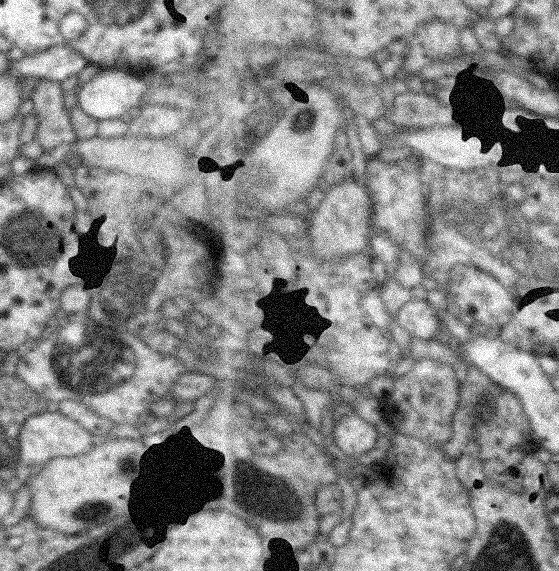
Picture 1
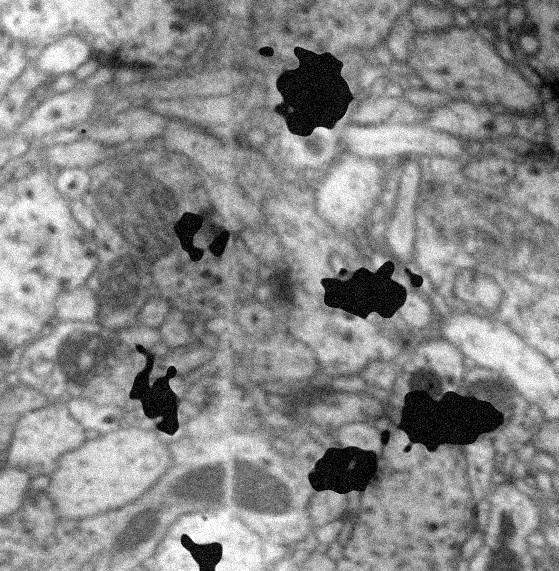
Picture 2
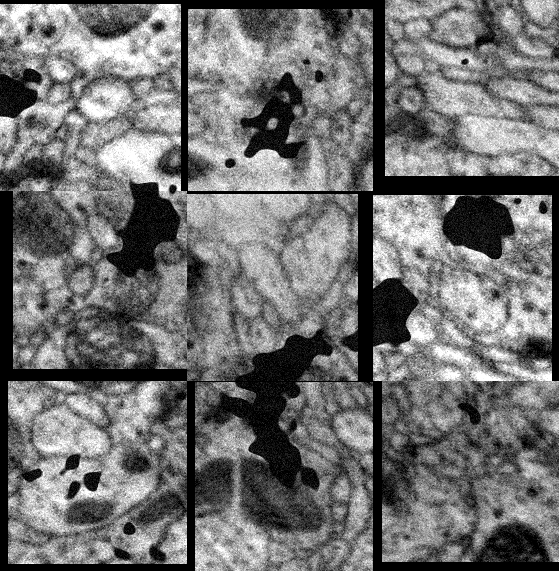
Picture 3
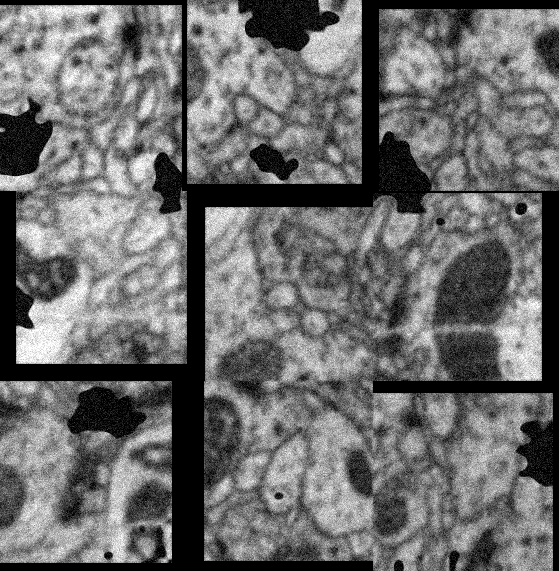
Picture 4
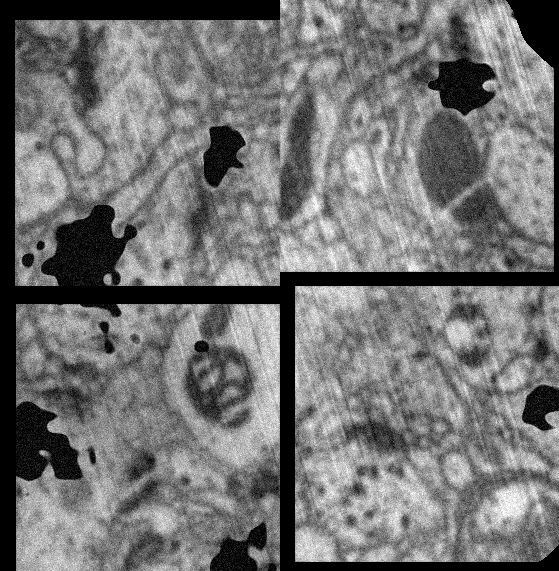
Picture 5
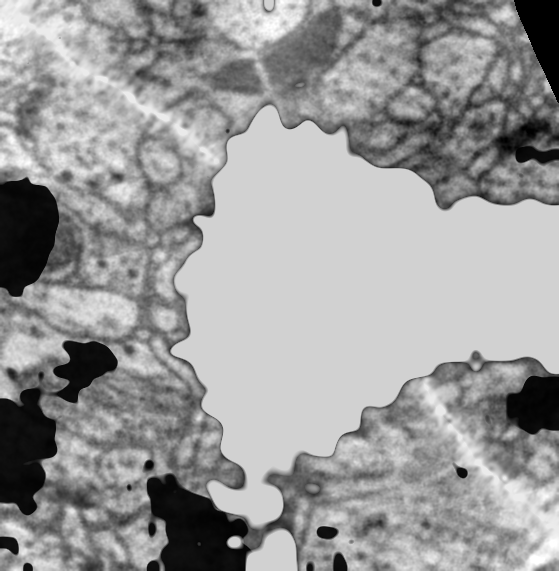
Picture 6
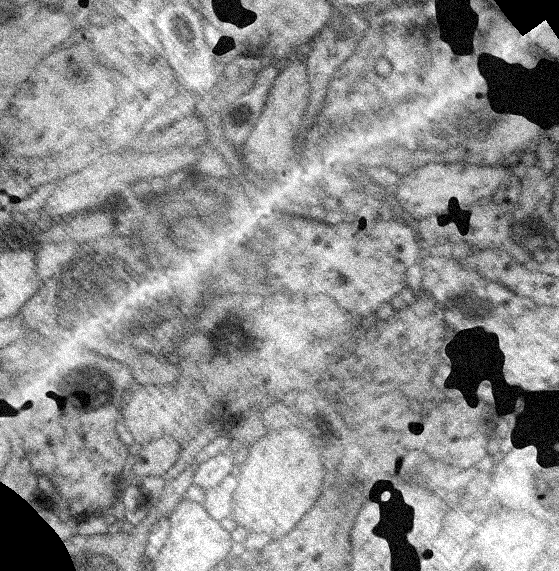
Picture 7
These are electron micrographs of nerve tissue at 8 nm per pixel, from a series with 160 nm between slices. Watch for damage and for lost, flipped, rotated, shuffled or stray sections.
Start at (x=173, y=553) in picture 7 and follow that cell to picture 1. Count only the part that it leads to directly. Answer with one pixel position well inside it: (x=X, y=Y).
(x=48, y=435)

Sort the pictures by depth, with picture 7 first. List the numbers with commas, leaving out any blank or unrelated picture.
7, 6, 2, 1, 3, 4, 5

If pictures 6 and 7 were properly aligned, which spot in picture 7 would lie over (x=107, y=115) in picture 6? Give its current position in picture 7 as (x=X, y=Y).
(x=522, y=377)

